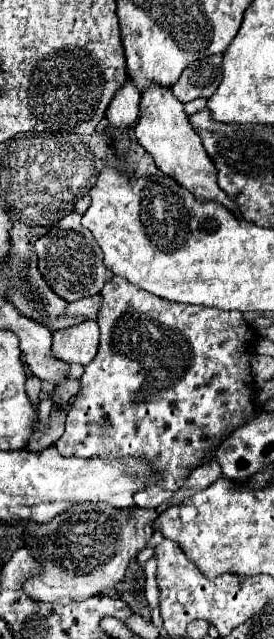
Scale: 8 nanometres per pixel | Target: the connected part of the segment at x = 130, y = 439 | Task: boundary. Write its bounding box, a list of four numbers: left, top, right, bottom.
[55,277,257,507]

